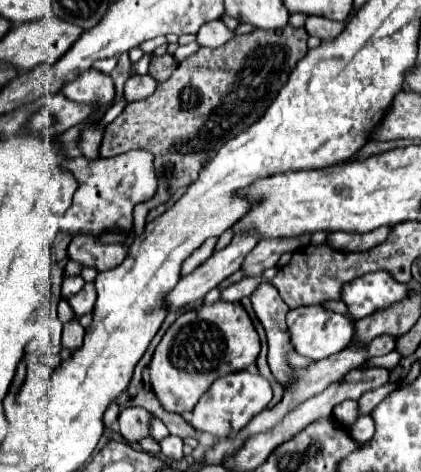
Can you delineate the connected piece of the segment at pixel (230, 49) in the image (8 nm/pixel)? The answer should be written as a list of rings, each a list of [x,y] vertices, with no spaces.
[[[286,25],[276,31],[256,29],[250,35],[236,35],[218,49],[200,47],[176,67],[168,81],[158,83],[150,99],[126,105],[104,129],[106,133],[100,143],[102,157],[112,157],[130,149],[148,149],[156,157],[158,191],[150,201],[134,209],[136,237],[144,231],[150,209],[166,203],[176,189],[194,183],[200,167],[216,155],[222,143],[264,115],[276,91],[288,81],[288,71],[292,71],[308,51],[306,39],[308,33],[302,27],[294,29]]]

